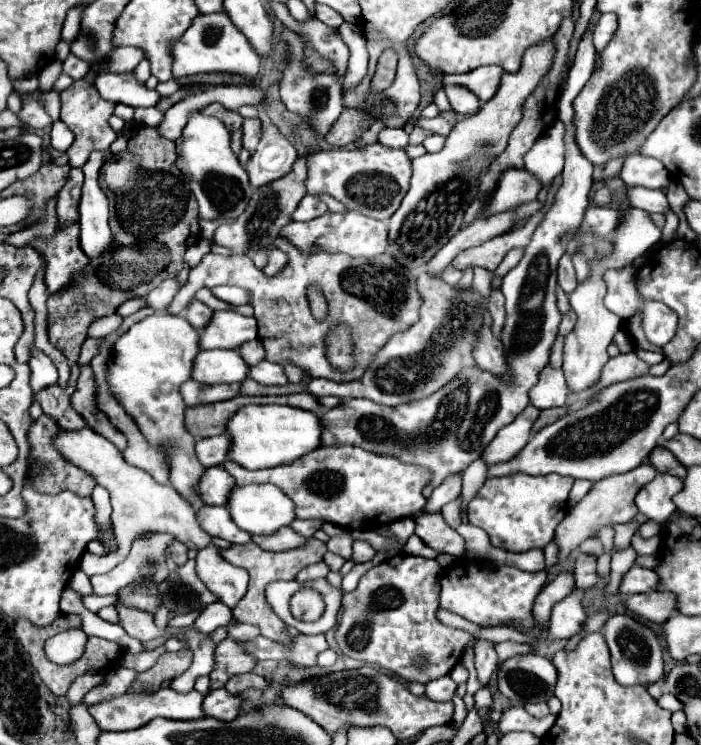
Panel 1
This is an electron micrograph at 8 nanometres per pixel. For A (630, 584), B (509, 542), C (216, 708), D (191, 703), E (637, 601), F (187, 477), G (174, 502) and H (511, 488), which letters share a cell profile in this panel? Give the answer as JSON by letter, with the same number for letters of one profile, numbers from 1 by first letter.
{"A":1,"B":2,"C":3,"D":4,"E":5,"F":6,"G":7,"H":2}

